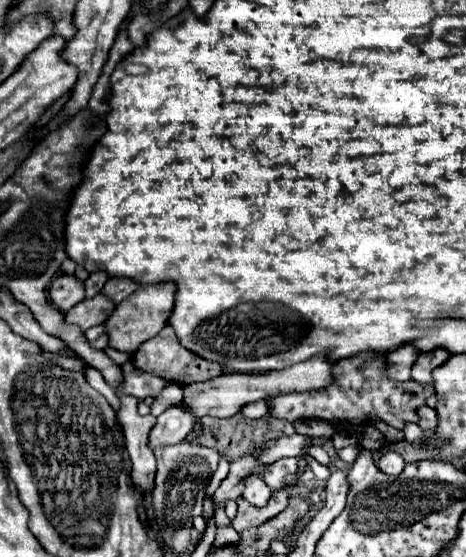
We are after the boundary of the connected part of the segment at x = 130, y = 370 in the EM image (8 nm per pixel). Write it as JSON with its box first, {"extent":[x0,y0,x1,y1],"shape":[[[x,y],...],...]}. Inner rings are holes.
{"extent":[121,363,167,401],"shape":[[[133,363],[123,365],[123,375],[125,375],[125,383],[123,383],[121,391],[129,393],[141,401],[145,397],[157,397],[163,391],[163,387],[167,385],[165,379],[159,379],[157,375],[151,375],[151,373],[143,373]]]}

